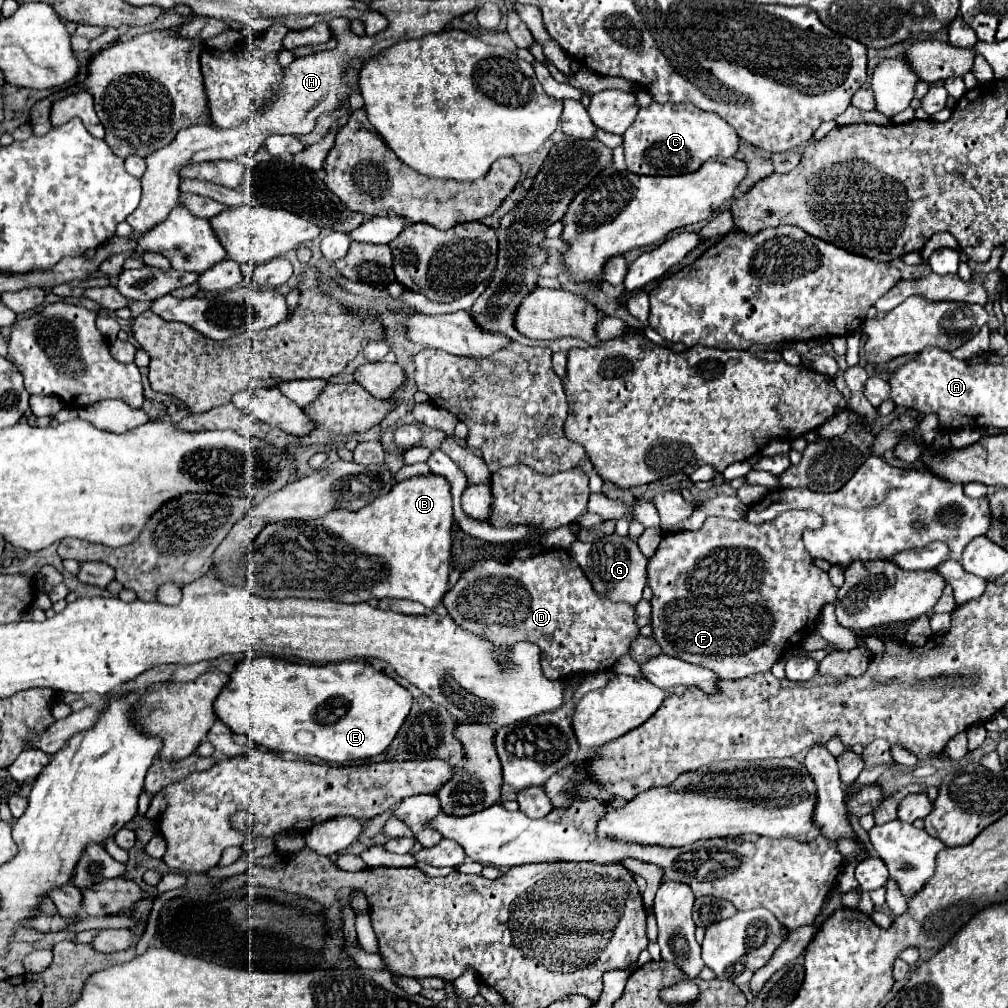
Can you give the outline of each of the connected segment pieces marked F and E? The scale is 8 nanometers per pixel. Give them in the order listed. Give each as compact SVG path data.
M792 510L760 526L750 524L746 518L730 520L710 516L700 530L666 532L658 550L648 560L648 586L654 592L650 602L652 626L662 652L710 668L724 680L770 672L776 660L816 630L822 608L836 600L838 590L832 586L828 574L814 564L814 558L802 544L802 532L806 528L818 528L820 524L818 514Z
M262 656L245 658L236 666L230 682L214 702L218 720L232 732L246 734L252 742L278 754L312 756L324 762L344 764L350 760L368 760L384 752L394 740L412 708L412 694L384 672L374 670L368 662L330 662L330 664L296 664L284 658Z

